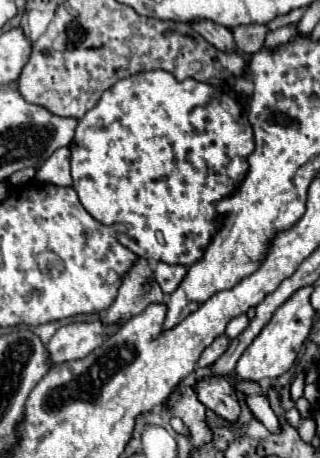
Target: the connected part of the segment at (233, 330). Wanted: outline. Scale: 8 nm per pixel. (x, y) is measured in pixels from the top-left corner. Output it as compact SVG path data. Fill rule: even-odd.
M238 316L238 318L232 318L232 322L228 322L228 326L226 326L226 336L230 338L230 340L234 340L244 328L246 328L248 324L246 324L246 316Z

